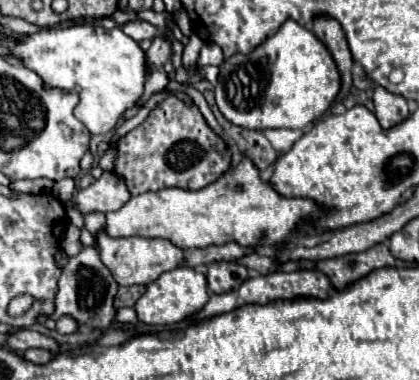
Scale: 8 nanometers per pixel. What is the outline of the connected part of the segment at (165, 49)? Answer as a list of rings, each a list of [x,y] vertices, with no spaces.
[[[155,36],[151,48],[147,50],[147,58],[151,58],[151,70],[157,70],[171,58],[171,42],[165,36]]]

